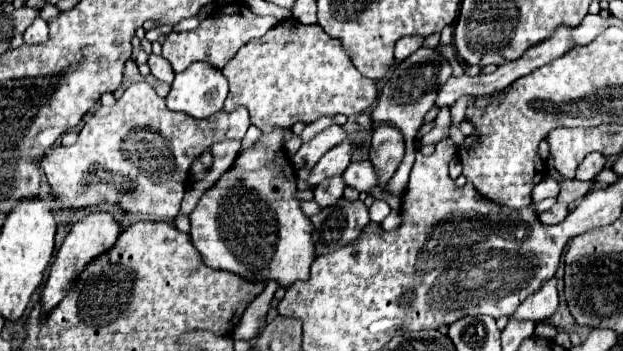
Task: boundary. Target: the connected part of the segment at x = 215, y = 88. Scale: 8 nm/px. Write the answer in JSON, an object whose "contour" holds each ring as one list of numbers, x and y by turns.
{"contour":[[195,62,185,72,175,74,165,104,169,110,205,120,223,110,225,98,227,80,223,78,221,70,205,62]]}

